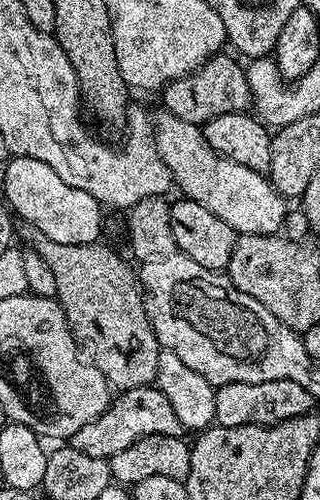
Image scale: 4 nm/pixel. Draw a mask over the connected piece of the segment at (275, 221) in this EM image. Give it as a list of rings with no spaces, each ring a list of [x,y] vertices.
[[[167,111],[155,114],[154,128],[156,131],[156,146],[162,163],[172,172],[175,188],[181,189],[183,196],[194,203],[202,203],[206,211],[214,211],[222,223],[230,223],[237,235],[249,233],[250,235],[276,235],[281,232],[284,225],[284,216],[288,213],[289,202],[281,197],[280,192],[273,187],[267,176],[258,171],[250,171],[250,167],[242,167],[242,163],[234,163],[234,159],[220,157],[210,143],[206,143],[204,131],[201,126],[186,123],[186,119],[178,119],[178,115],[170,115]]]

